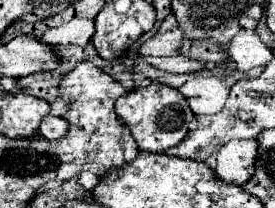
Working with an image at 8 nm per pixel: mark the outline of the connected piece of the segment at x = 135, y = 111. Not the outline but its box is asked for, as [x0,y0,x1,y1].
[116,82,194,152]

